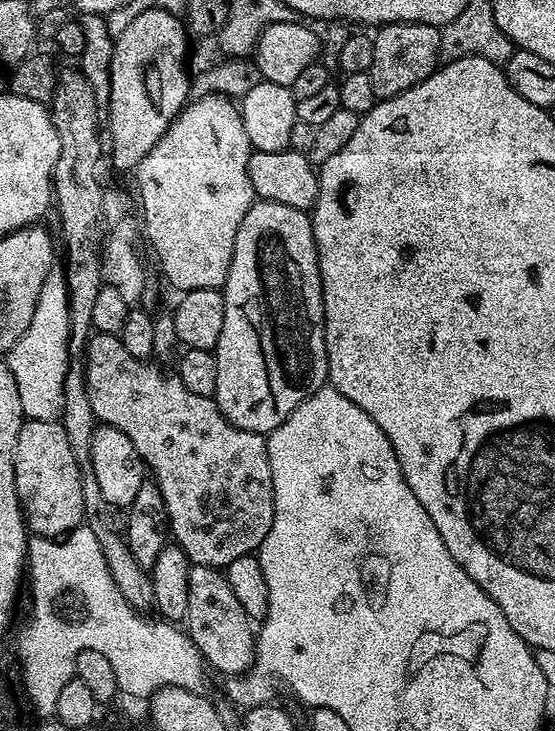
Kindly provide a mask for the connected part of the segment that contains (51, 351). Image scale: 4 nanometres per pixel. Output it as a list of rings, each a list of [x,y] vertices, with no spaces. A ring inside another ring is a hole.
[[[63,271],[49,272],[46,282],[42,282],[42,292],[38,294],[38,306],[34,306],[34,318],[30,318],[30,326],[26,326],[26,334],[14,342],[14,346],[6,359],[10,366],[10,374],[14,374],[14,382],[18,386],[18,398],[22,398],[22,410],[30,420],[57,419],[64,405],[64,383],[68,369],[68,339],[70,338],[70,306],[68,305],[68,282]]]

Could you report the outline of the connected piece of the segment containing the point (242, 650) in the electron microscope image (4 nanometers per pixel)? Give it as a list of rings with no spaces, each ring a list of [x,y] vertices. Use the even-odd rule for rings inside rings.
[[[194,564],[188,570],[188,593],[190,594],[190,606],[188,607],[188,619],[186,621],[186,636],[191,647],[197,648],[203,656],[205,665],[216,672],[221,672],[224,678],[242,676],[256,661],[256,637],[253,621],[248,619],[246,610],[242,610],[242,602],[234,598],[234,590],[230,590],[230,582],[227,575],[219,568]]]

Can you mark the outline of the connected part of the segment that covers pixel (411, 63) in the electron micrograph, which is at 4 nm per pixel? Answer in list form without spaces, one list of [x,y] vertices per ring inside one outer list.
[[[398,22],[379,25],[372,36],[374,62],[370,73],[377,98],[389,100],[392,96],[410,90],[410,86],[418,86],[418,82],[422,82],[431,72],[435,72],[441,63],[441,35],[441,29],[434,24]]]

